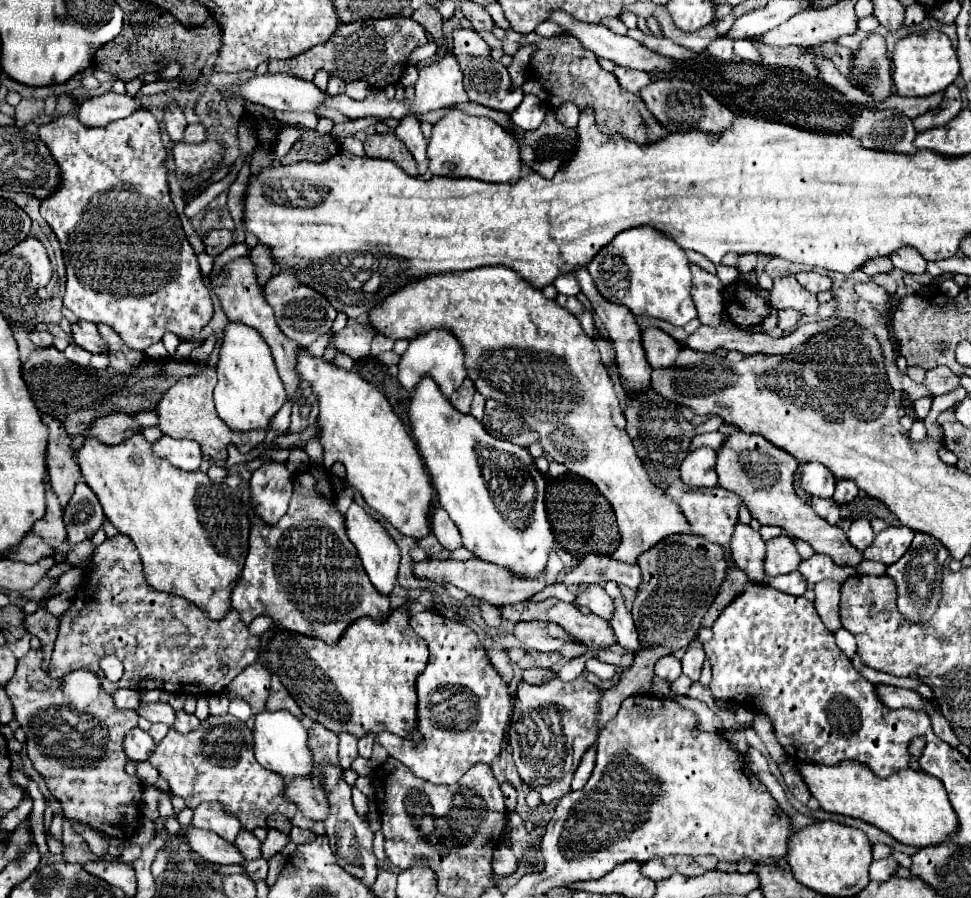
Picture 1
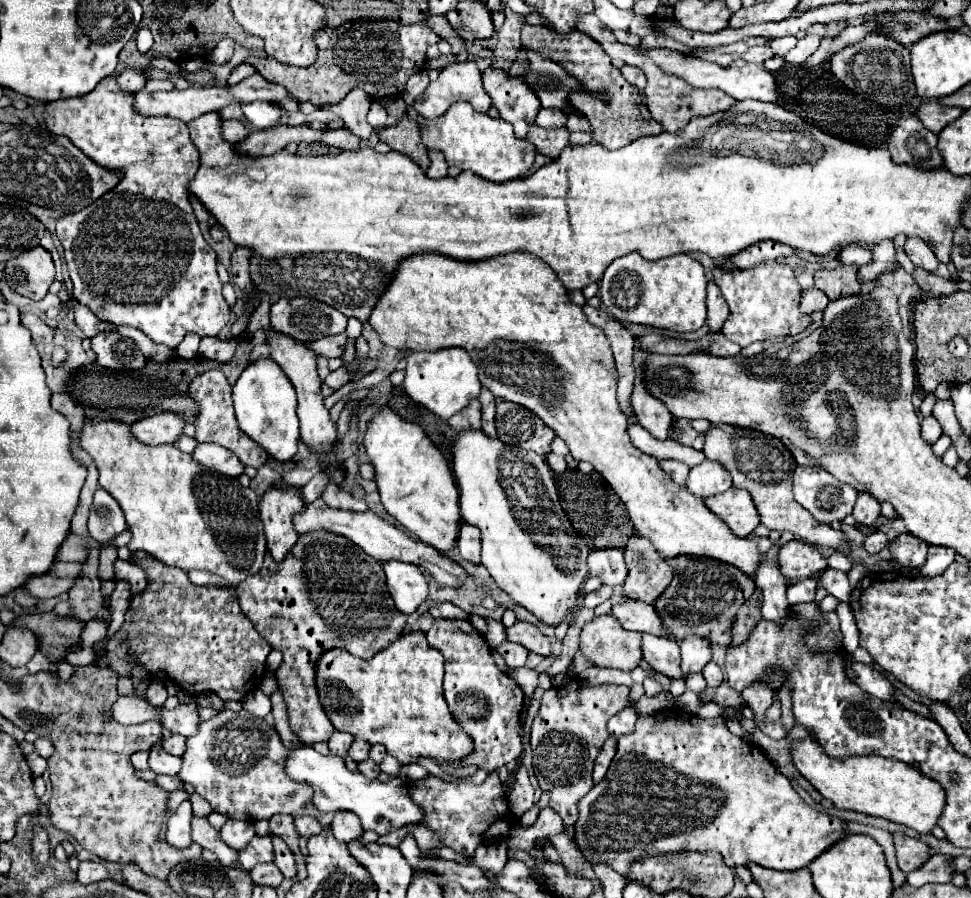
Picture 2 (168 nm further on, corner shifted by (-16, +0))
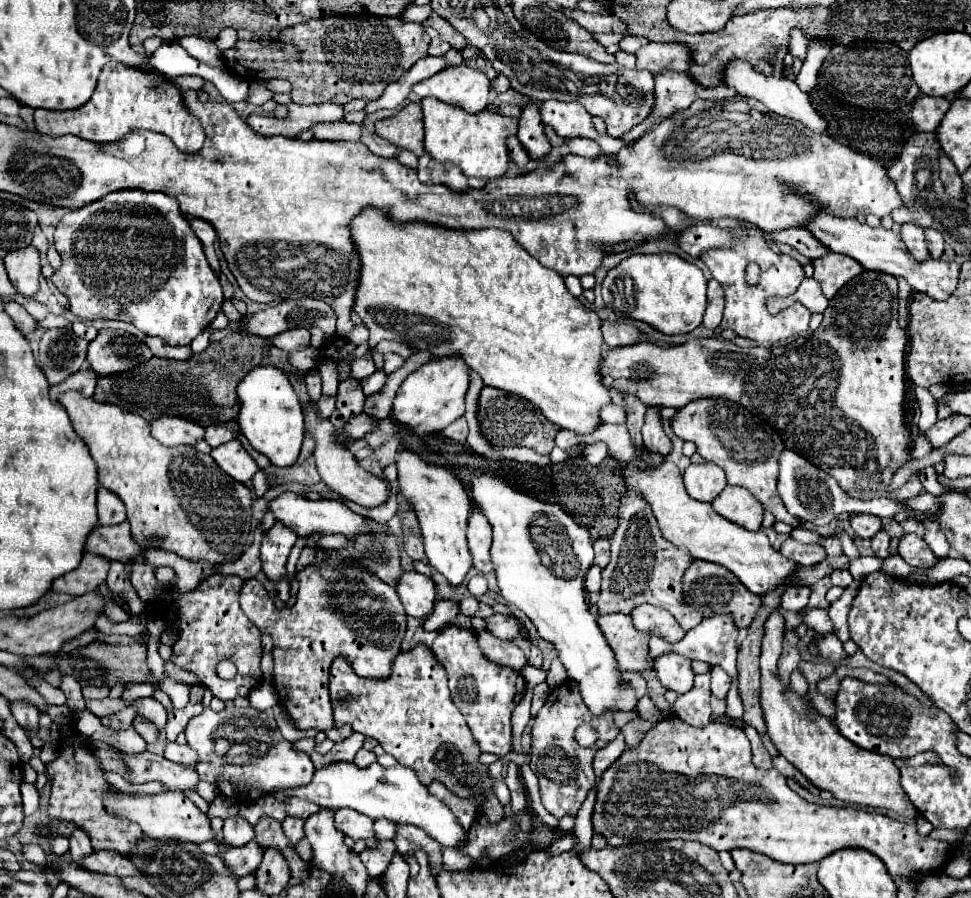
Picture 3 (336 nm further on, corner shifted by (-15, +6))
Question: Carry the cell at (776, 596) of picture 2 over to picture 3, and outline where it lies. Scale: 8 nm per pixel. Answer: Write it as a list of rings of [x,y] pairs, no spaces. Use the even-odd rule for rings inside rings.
[[[775,608],[765,622],[759,667],[761,702],[767,722],[767,734],[777,746],[779,754],[787,758],[819,790],[829,790],[841,802],[891,810],[911,820],[917,818],[919,810],[915,810],[913,802],[901,788],[901,770],[895,766],[893,758],[877,752],[867,752],[853,742],[847,742],[839,732],[835,732],[835,726],[831,726],[831,718],[811,714],[809,708],[801,702],[801,696],[785,692],[783,684],[777,682],[777,664],[783,652],[783,630],[785,618],[781,614],[781,608]]]

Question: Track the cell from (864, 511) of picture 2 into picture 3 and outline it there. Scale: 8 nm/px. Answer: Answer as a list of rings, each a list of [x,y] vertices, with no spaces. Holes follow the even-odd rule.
[[[855,514],[851,518],[851,526],[855,530],[855,536],[861,538],[871,538],[881,530],[881,518],[875,514]]]

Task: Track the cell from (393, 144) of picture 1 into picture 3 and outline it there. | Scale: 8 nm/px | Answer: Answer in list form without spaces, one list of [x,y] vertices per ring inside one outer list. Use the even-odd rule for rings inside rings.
[[[407,104],[395,116],[377,120],[375,132],[387,142],[413,152],[415,156],[425,154],[423,146],[423,114],[419,104]]]

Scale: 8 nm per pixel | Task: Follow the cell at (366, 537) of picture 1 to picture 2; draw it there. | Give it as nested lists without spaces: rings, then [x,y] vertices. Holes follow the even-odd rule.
[[[384,562],[388,592],[402,614],[412,614],[428,598],[428,580],[424,572],[406,562]]]

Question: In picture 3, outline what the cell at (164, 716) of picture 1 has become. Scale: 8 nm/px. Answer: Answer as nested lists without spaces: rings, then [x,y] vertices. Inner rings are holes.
[[[103,698],[103,700],[87,700],[87,710],[91,710],[95,716],[111,716],[123,708],[129,708],[133,702],[127,702],[123,698]]]

